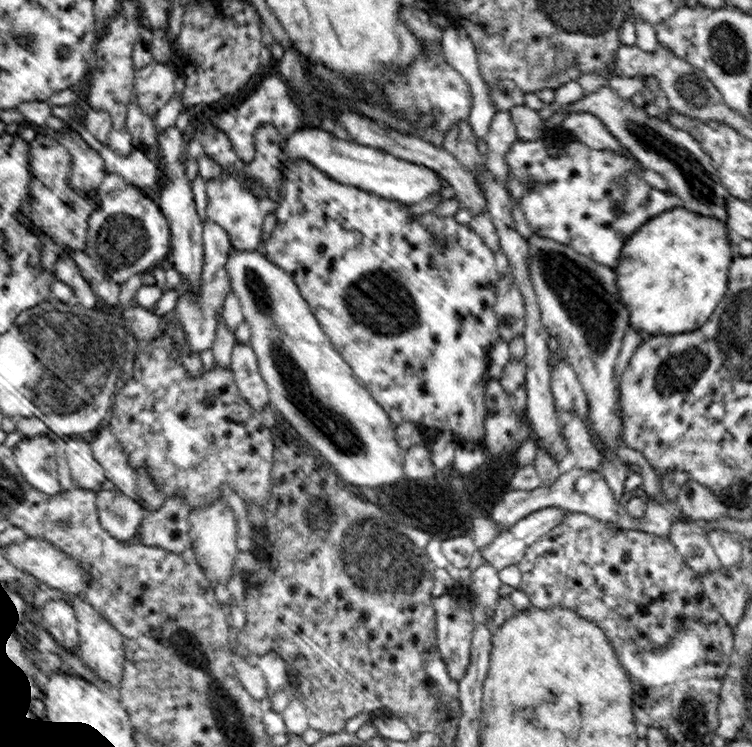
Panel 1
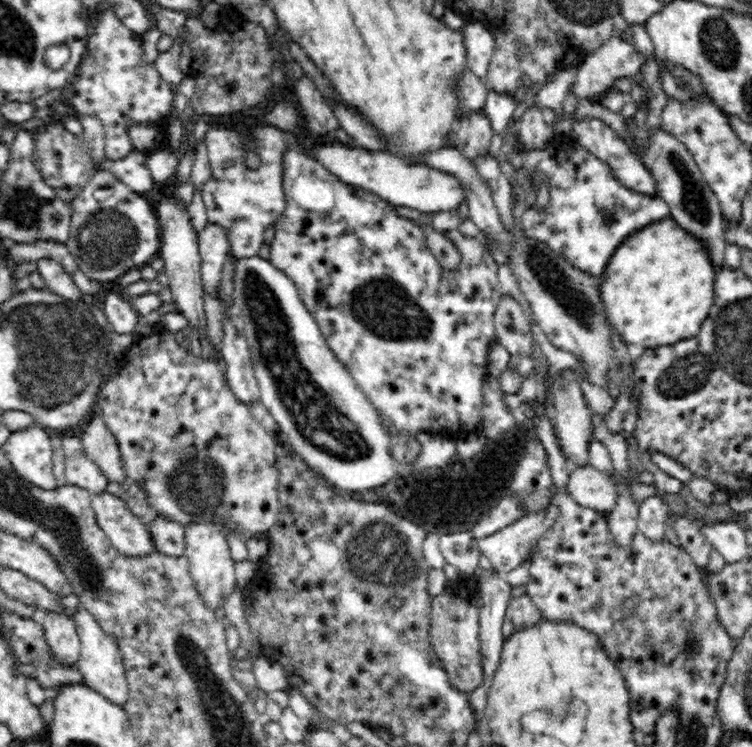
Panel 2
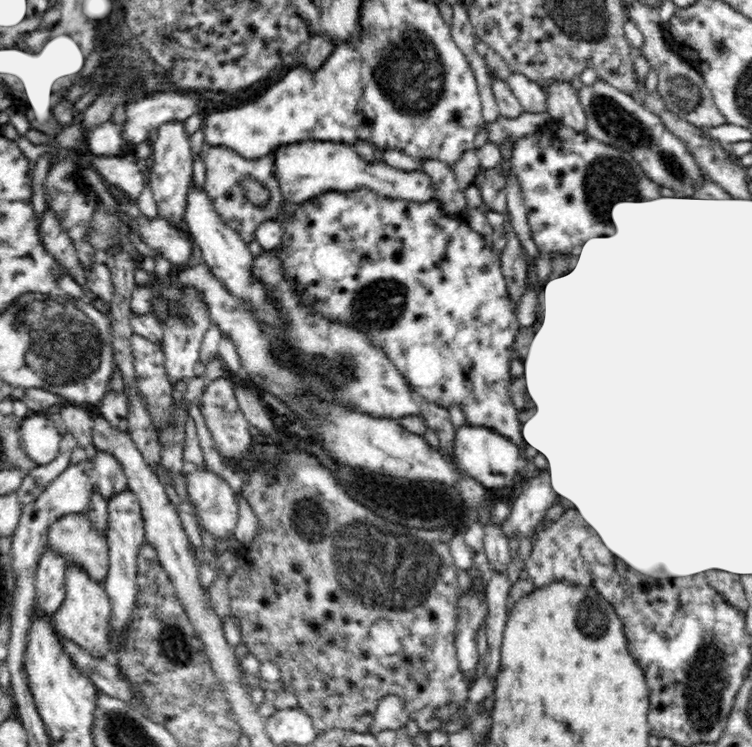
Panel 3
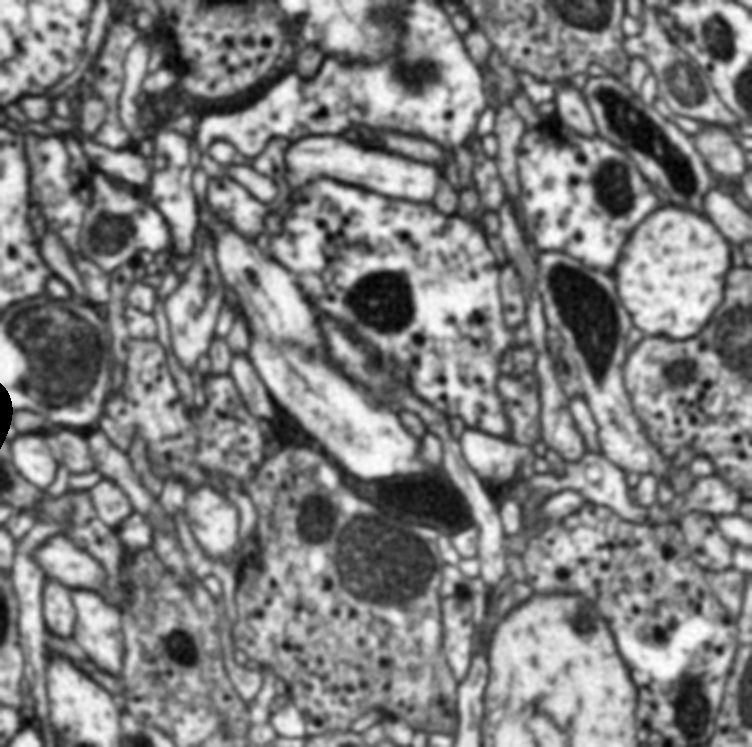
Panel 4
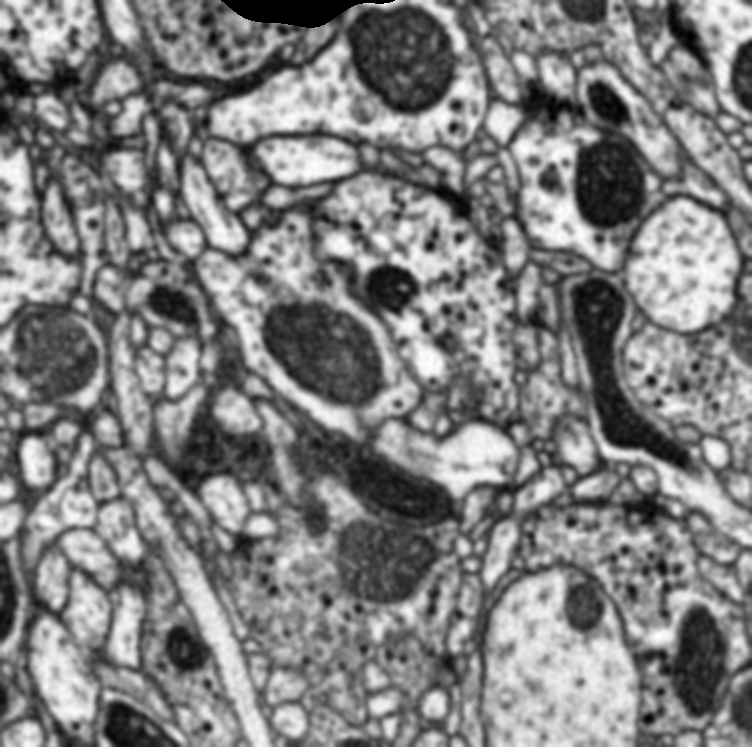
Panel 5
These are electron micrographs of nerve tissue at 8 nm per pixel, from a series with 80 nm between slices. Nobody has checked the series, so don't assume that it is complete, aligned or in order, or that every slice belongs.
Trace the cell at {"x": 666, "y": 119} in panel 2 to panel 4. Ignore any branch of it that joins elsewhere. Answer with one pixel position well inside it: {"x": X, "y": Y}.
{"x": 727, "y": 163}

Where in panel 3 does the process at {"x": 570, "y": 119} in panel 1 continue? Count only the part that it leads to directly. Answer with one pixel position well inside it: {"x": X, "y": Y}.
{"x": 564, "y": 106}

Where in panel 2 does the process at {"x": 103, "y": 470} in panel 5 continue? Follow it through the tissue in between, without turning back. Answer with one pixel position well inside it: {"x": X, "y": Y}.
{"x": 131, "y": 537}

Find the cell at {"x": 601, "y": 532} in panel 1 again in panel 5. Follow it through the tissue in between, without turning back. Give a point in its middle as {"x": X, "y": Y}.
{"x": 690, "y": 641}

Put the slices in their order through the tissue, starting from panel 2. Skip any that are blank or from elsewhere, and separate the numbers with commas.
2, 1, 4, 3, 5

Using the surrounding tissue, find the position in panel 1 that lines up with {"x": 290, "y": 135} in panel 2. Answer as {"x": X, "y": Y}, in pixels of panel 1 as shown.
{"x": 278, "y": 127}

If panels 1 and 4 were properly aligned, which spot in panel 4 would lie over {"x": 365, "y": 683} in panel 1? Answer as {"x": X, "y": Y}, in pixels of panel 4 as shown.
{"x": 364, "y": 690}

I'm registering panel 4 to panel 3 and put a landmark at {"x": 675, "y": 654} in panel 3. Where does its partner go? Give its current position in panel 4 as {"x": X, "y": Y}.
{"x": 666, "y": 650}

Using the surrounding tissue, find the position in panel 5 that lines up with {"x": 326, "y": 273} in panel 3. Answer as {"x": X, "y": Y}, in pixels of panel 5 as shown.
{"x": 332, "y": 259}

